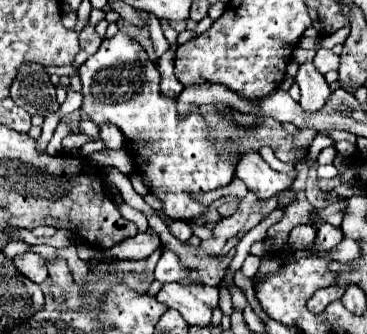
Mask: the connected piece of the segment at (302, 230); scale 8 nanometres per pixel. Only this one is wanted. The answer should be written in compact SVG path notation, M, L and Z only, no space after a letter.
M296 226L290 232L288 244L296 246L296 248L312 248L314 238L316 238L316 230L312 226Z

